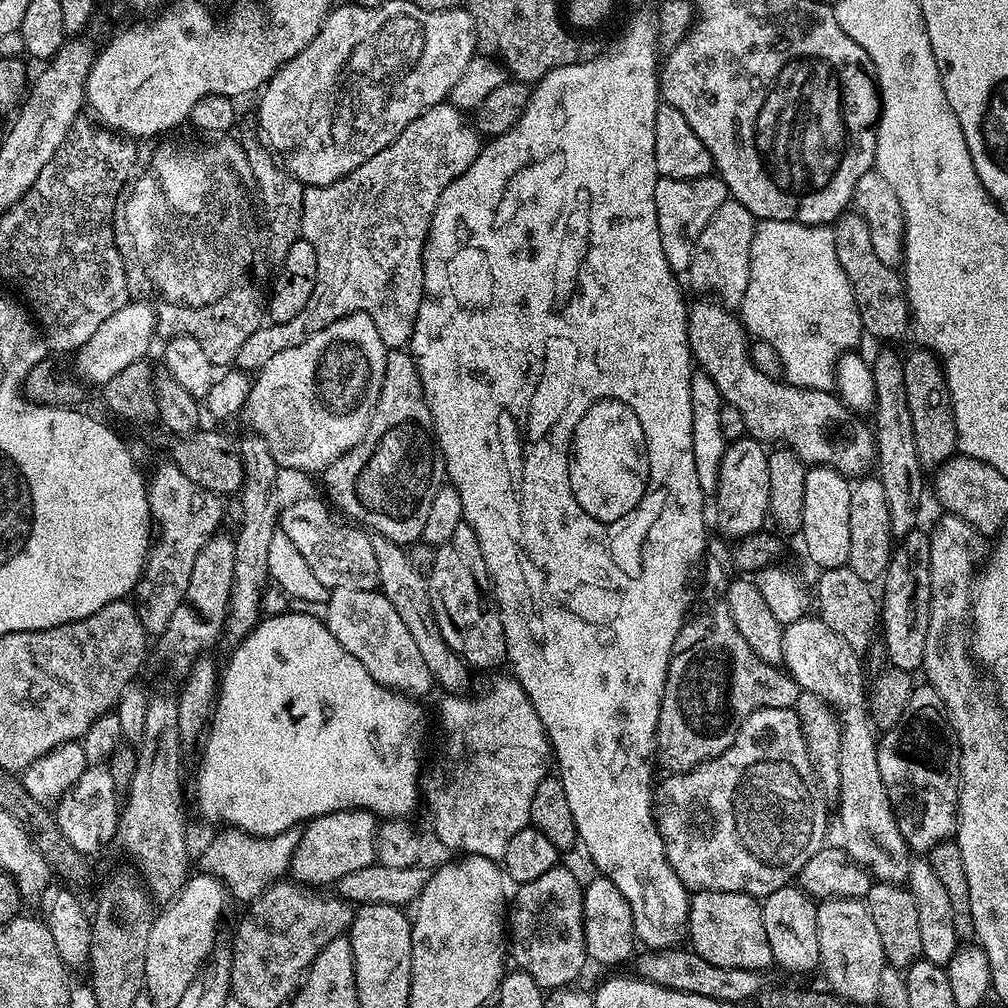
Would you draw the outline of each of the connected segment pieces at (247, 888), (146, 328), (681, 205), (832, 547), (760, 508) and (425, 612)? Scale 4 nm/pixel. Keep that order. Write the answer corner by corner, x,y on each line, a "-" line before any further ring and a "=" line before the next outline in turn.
296,825
274,836
254,836
238,828
222,831
224,832
214,837
201,852
199,869
204,872
211,871
217,879
224,881
229,895
235,901
238,899
242,904
248,904
264,893
269,885
275,883
280,878
278,876
289,871
293,852
301,841
303,827
=
151,303
124,304
122,310
110,314
110,318
106,318
106,322
102,322
102,326
98,326
94,334
90,334
87,342
76,349
74,371
85,385
103,386
110,382
110,378
114,378
114,374
119,374
124,367
130,366
130,362
145,359
149,355
147,352
152,344
152,338
154,339
156,335
156,315
=
716,174
693,180
675,180
665,176
657,179
654,186
654,206
658,214
658,234
662,238
662,254
666,254
666,262
670,262
673,272
687,273
706,222
714,218
718,206
722,206
722,202
729,198
728,187
=
827,466
809,467
806,474
806,491
802,506
802,526
799,535
804,536
804,548
817,564
817,569
842,567
850,558
850,490
849,477
=
749,436
731,441
722,458
719,486
714,493
718,500
719,531
730,540
761,531
770,514
769,492
769,460
765,445
=
373,535
372,545
374,558
378,558
380,578
378,590
388,599
390,606
394,606
394,611
398,613
398,618
402,618
406,630
410,630
414,643
418,645
418,650
426,662
426,667
430,669
433,681
439,687
441,684
445,693
463,693
467,689
464,687
468,684
470,669
457,652
450,650
450,646
446,646
442,638
442,630
438,630
438,621
434,614
434,606
430,602
430,590
425,573
414,570
414,566
410,566
407,551
401,545
395,544
393,540
388,540
385,536

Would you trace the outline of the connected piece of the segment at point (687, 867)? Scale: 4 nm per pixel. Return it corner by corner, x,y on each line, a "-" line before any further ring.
795,707
759,708
757,712
750,714
750,718
746,718
746,722
742,722
742,730
738,730
738,738
726,751
688,772
672,774
667,778
669,780
661,788
659,785
658,788
658,799
654,804
656,822
660,826
668,861
674,866
674,872
678,874
678,878
682,878
684,885
693,893
744,892
748,896
757,898
769,896
774,894
774,890
789,887
799,877
802,866
806,866
806,862
810,862
810,858
814,858
814,854
818,854
818,850
825,847
824,835
828,832
828,808
830,808
830,804
824,799
816,771
810,762
808,743
804,737
804,731

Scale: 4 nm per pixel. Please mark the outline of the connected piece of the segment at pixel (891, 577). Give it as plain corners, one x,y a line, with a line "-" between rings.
917,526
910,530
910,534
899,537
898,543
892,549
892,557
888,563
887,570
884,571
882,577
882,585
884,584
884,600
879,601
879,623
882,625
882,638
884,634
884,648
888,651
887,663
893,668
901,668
907,672
915,673
917,669
924,663
924,651
926,650
926,630
930,622
930,535
927,531
922,530
923,527

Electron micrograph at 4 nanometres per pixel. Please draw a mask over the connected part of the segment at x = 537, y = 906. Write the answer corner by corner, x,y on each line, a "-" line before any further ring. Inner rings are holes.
557,864
534,882
519,885
516,892
508,912
508,948
511,958
513,956
516,962
515,967
530,974
540,988
545,990
575,983
584,964
587,965
588,962
585,950
583,883
570,869

